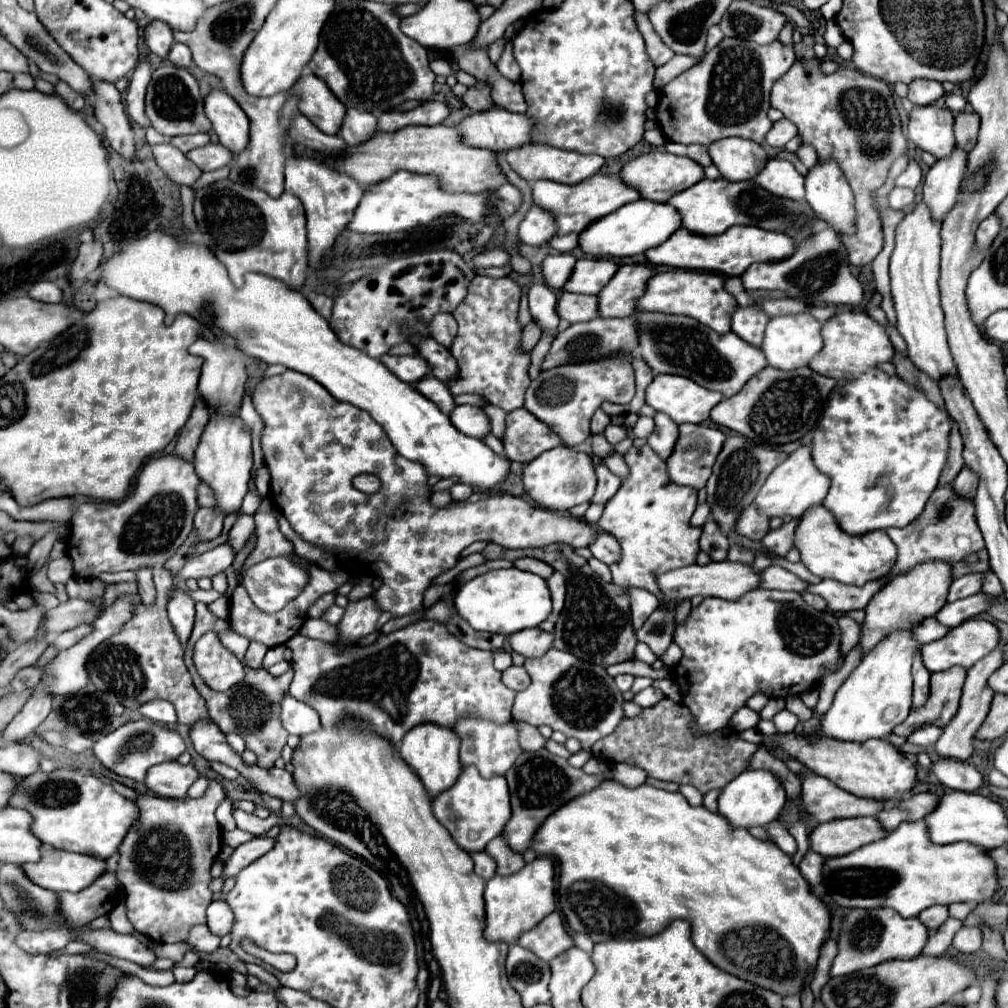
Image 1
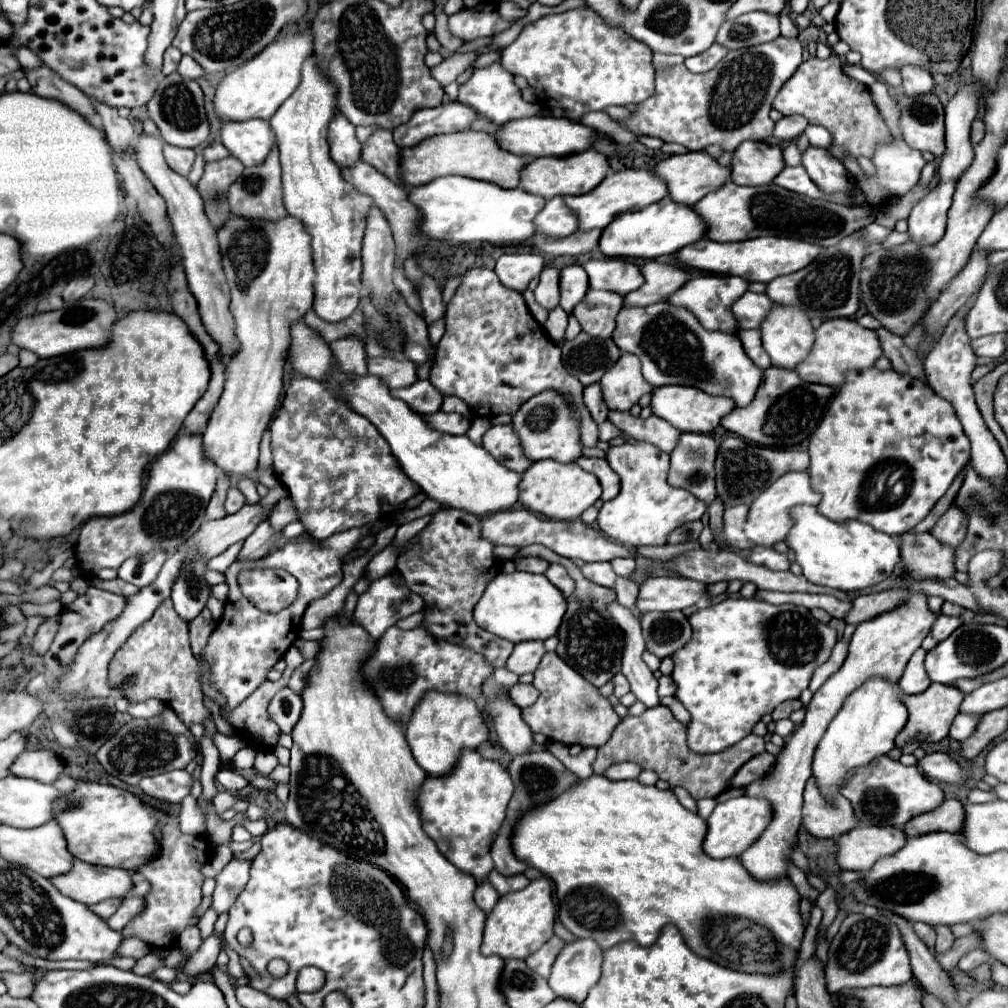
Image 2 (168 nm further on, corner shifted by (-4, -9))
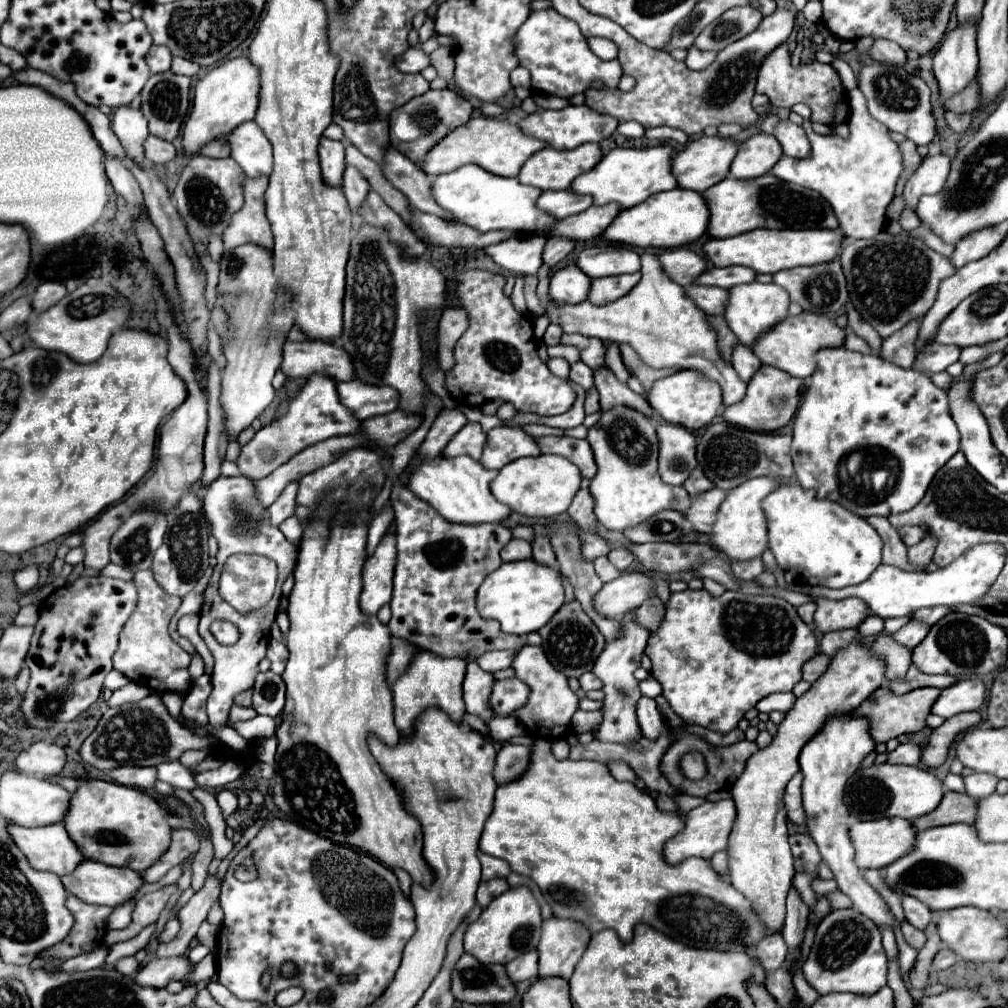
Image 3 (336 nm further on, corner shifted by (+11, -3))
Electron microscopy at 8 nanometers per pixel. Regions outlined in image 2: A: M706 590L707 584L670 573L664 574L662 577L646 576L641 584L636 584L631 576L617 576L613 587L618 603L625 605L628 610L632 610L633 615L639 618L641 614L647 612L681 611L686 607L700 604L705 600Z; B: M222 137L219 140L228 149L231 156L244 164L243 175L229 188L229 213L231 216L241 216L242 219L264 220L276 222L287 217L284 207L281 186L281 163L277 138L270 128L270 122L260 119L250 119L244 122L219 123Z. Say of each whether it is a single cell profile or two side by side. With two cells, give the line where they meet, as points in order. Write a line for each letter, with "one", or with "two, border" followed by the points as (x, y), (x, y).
A: two, border (639, 584), (634, 605), (641, 613)
B: two, border (276, 149), (259, 164), (245, 168)

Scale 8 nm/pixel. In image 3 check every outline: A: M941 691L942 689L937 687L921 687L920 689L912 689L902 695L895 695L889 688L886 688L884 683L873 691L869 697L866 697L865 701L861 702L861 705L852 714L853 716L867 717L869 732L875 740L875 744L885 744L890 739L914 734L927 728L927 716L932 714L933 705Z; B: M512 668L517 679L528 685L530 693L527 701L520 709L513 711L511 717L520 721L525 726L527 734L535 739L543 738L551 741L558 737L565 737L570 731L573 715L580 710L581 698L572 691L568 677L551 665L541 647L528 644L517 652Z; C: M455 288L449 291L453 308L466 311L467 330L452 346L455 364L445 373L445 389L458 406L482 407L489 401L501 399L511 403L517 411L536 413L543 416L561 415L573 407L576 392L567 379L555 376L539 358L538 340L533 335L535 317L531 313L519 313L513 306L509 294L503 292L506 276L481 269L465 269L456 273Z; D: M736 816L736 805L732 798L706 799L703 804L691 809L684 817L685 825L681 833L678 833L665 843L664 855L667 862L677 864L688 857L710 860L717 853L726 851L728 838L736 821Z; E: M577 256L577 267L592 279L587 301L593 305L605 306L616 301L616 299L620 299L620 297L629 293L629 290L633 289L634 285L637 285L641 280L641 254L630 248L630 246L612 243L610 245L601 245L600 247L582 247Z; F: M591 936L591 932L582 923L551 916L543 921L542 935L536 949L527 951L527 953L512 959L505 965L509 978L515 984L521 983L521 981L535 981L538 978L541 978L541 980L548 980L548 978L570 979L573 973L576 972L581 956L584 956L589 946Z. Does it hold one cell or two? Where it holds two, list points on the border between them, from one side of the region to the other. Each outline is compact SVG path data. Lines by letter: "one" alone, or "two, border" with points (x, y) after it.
A: one
B: one
C: one
D: one
E: two, border (639, 272), (600, 276), (592, 280)
F: two, border (536, 949), (537, 963), (538, 977)

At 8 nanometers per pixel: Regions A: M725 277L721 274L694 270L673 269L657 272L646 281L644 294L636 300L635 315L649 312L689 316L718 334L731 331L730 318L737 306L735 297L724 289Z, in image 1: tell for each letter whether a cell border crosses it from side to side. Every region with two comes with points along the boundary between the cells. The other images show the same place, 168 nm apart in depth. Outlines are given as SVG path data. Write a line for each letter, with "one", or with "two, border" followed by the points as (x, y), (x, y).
A: one

